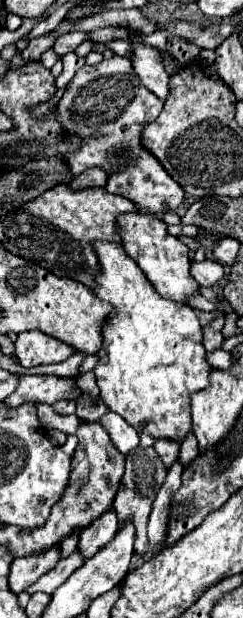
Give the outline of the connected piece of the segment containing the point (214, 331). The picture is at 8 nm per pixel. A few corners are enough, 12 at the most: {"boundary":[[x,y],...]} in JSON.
{"boundary":[[224,316],[202,328],[202,344],[208,352],[220,348]]}

